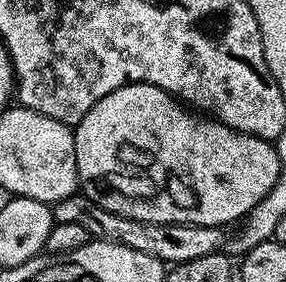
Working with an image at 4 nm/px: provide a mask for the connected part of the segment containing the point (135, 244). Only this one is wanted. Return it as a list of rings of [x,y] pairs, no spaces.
[[[82,194],[58,202],[52,208],[52,218],[58,224],[82,226],[82,230],[86,230],[93,240],[109,240],[115,244],[130,246],[130,250],[142,250],[142,254],[150,254],[150,258],[158,258],[168,266],[194,262],[194,258],[219,252],[223,249],[226,239],[224,228],[193,224],[155,224],[122,218],[122,214],[110,214],[110,210],[102,210],[102,206],[90,202],[90,198]]]

